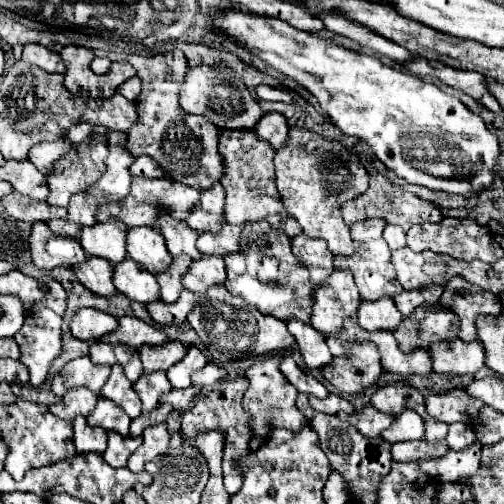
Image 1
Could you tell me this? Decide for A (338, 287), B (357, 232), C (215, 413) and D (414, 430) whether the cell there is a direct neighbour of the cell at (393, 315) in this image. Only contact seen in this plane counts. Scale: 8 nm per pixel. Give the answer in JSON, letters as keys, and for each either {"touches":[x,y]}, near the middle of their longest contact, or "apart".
{"A":{"touches":[358,308]},"B":{"touches":[377,299]},"C":"apart","D":"apart"}

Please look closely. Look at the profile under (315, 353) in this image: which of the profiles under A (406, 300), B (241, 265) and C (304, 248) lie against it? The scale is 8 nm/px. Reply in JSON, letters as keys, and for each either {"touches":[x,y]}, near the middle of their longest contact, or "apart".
{"A":"apart","B":{"touches":[298,319]},"C":"apart"}

